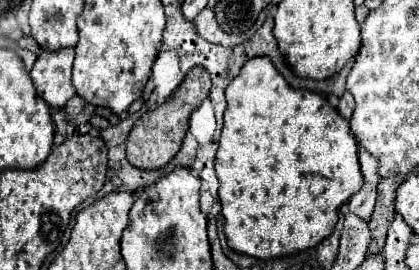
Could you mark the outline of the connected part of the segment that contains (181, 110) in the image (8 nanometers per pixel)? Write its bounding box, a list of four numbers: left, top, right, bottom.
[127,68,211,170]

